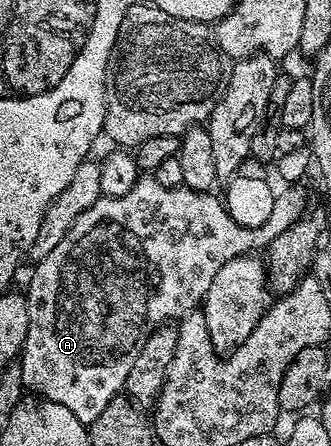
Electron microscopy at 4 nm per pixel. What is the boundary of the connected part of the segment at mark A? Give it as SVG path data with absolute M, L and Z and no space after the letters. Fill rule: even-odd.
M155 178L137 179L135 186L121 196L101 195L100 199L94 202L94 206L90 206L90 210L78 214L78 218L70 226L62 240L58 242L58 246L54 246L54 250L50 250L50 254L42 257L39 261L41 264L37 266L36 273L32 276L32 281L29 282L28 288L26 287L30 322L26 330L24 349L21 350L18 357L18 365L20 364L18 373L21 376L23 387L37 397L50 402L58 402L58 406L66 406L66 410L70 410L70 414L74 414L74 418L78 418L78 422L82 422L86 426L92 424L94 418L98 418L98 414L102 414L102 410L106 410L106 406L110 404L113 397L125 391L126 378L130 374L138 354L144 349L144 342L148 335L155 332L165 322L176 322L184 318L179 318L179 316L186 315L195 304L197 307L203 301L204 295L210 290L210 282L214 282L214 274L218 274L218 270L222 270L222 266L226 266L226 262L251 253L253 250L260 250L256 248L263 249L270 245L276 233L277 229L272 226L244 229L241 224L234 222L234 218L230 218L228 209L225 208L224 201L219 195L212 192L196 192L185 186L167 188L159 184Z

